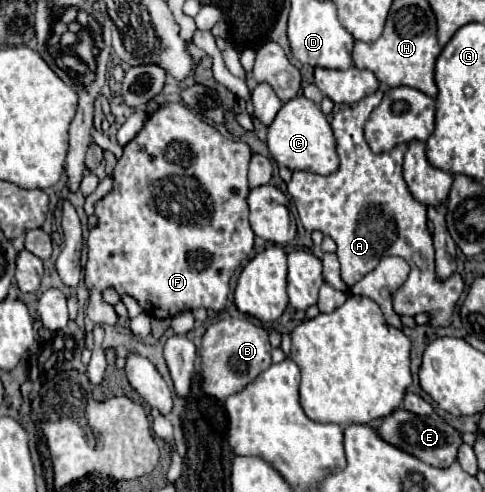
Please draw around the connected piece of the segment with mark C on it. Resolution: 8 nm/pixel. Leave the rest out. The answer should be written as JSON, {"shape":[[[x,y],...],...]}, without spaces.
{"shape":[[[297,95],[295,99],[283,103],[283,107],[279,109],[279,113],[275,115],[273,123],[267,129],[267,147],[271,157],[279,165],[289,167],[291,171],[307,169],[319,175],[329,175],[339,165],[335,153],[335,137],[327,117],[313,101],[305,99],[303,95]]]}

